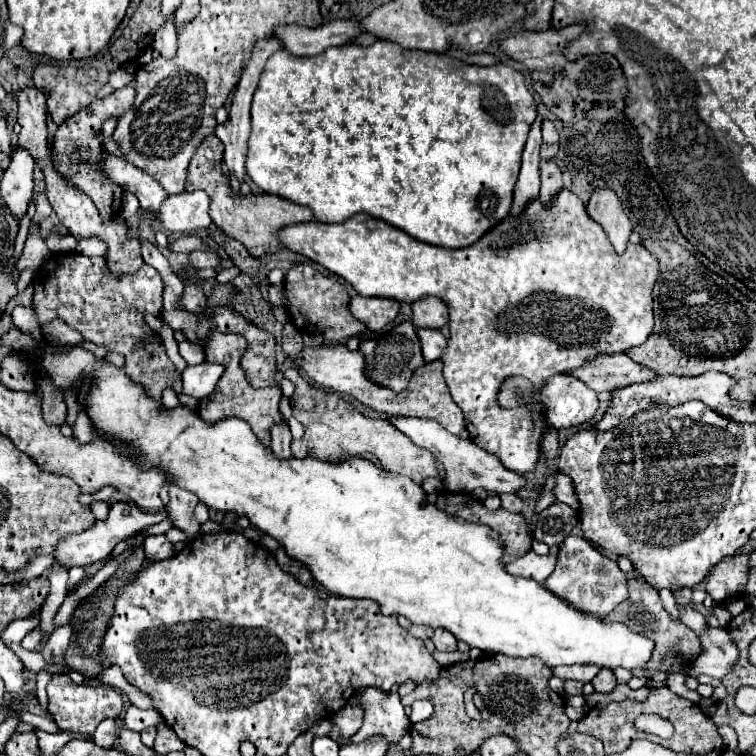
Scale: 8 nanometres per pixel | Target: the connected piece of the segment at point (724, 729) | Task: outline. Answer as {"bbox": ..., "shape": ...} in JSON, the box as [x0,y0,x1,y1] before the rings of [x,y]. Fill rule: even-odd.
{"bbox":[718,725,737,751],"shape":[[[728,725],[718,726],[718,733],[720,734],[723,744],[727,750],[737,751],[737,735],[735,731]]]}

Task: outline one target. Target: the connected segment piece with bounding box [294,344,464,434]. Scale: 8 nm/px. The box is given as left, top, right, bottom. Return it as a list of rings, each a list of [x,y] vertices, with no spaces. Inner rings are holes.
[[[324,344],[324,346],[306,346],[300,356],[294,358],[298,366],[304,368],[308,378],[312,378],[318,386],[340,392],[340,394],[352,394],[358,402],[384,412],[384,414],[400,414],[400,416],[428,416],[436,418],[448,432],[460,434],[464,430],[464,418],[458,404],[452,400],[446,380],[442,376],[442,362],[436,360],[432,364],[420,366],[404,392],[394,392],[386,386],[376,384],[368,378],[366,366],[364,366],[364,354],[360,350],[348,350],[346,344]]]

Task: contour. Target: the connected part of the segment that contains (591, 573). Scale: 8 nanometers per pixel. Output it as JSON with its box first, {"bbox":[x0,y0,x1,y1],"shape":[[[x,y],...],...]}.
{"bbox":[544,536,628,616],"shape":[[[578,536],[564,538],[564,542],[560,544],[556,570],[546,578],[544,586],[548,586],[548,590],[552,590],[554,594],[560,594],[564,600],[572,602],[576,608],[600,616],[608,616],[620,602],[628,598],[628,580],[618,564],[602,556],[596,548],[592,548],[584,538]]]}

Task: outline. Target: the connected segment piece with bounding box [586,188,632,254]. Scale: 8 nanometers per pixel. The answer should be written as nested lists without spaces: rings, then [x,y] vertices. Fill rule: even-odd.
[[[596,188],[586,208],[588,214],[606,230],[614,250],[622,254],[632,232],[632,222],[626,216],[624,206],[616,192],[610,188]]]

